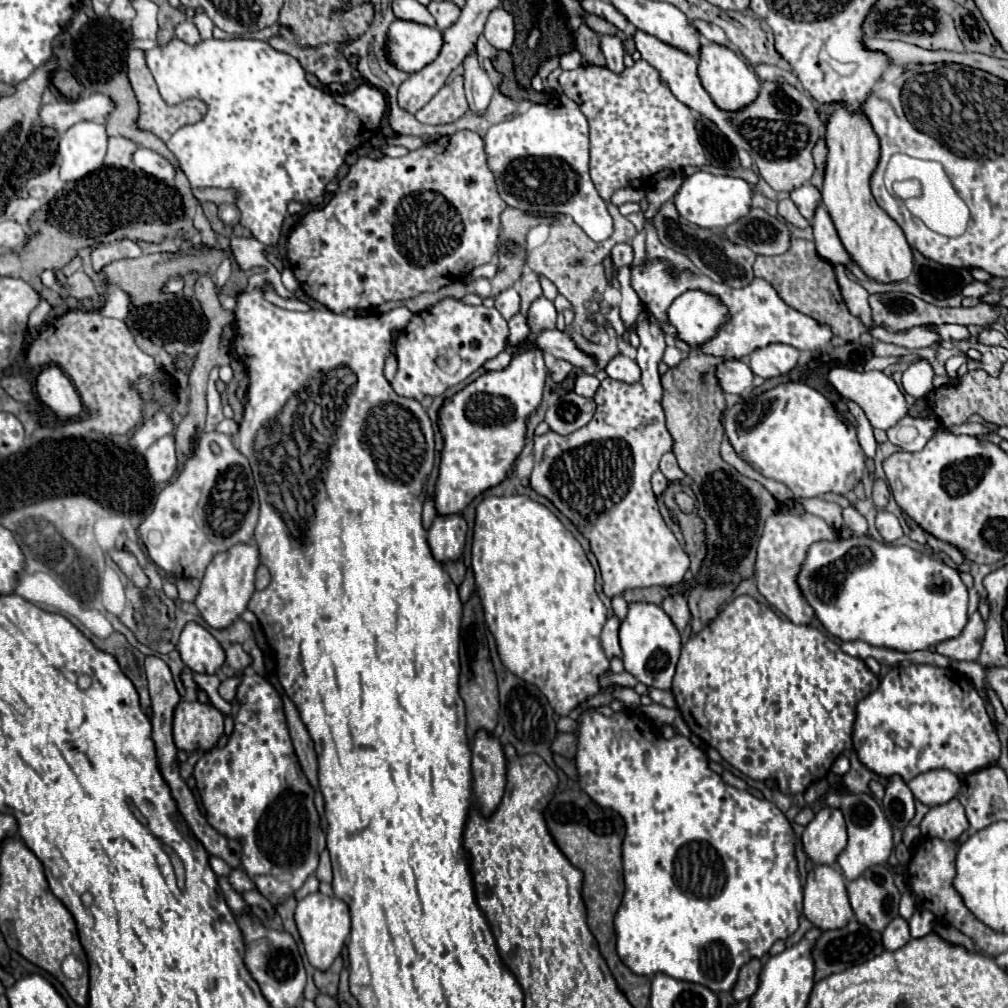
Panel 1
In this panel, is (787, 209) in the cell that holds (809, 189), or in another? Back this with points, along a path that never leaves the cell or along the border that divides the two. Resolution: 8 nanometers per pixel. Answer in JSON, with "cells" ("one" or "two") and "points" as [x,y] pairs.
{"cells":"two","points":[[790,198],[795,203],[795,206],[797,206],[797,208],[799,209],[799,212],[811,223]]}

